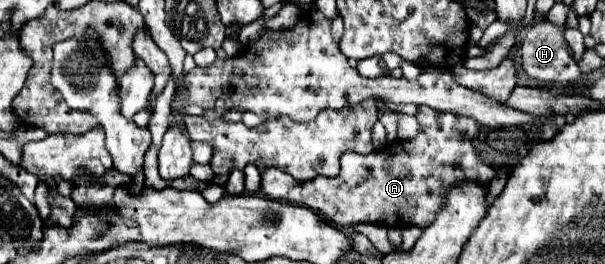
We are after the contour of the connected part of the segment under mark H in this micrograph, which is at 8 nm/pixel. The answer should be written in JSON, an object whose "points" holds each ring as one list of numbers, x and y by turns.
{"points":[[537,19,535,25,527,27,525,31,525,39,521,45,521,57,523,57,523,69,525,73,541,83,567,83,567,81,575,81,581,75,577,61,569,55,567,47,565,47,565,37,563,37,563,29,551,25,547,19]]}

